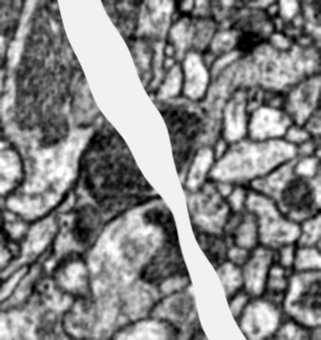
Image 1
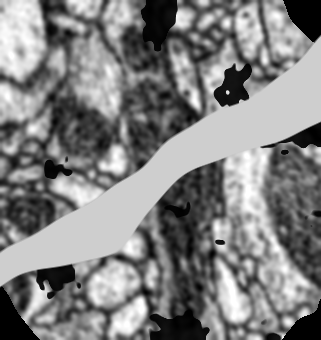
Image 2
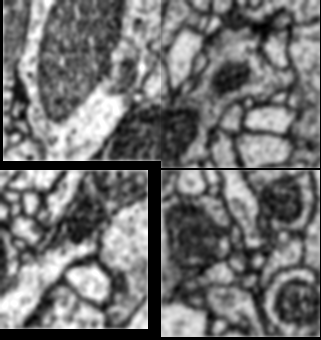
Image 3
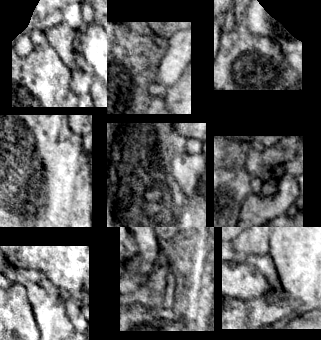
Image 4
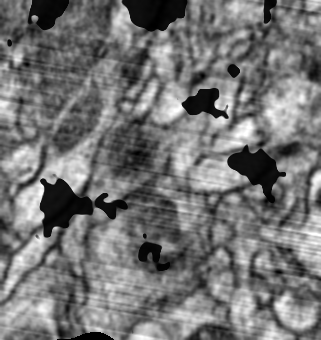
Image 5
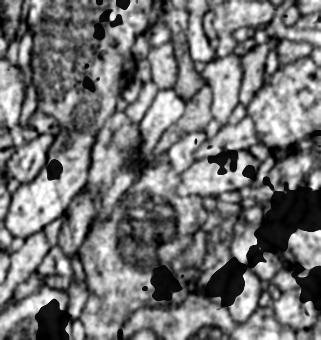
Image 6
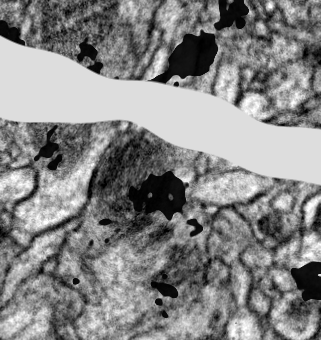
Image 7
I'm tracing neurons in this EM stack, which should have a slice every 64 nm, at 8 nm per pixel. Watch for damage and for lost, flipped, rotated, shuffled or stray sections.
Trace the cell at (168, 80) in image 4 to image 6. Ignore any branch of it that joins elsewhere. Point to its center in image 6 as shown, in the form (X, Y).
(241, 137)

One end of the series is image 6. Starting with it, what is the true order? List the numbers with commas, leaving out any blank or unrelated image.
6, 5, 7, 1, 3, 2, 4

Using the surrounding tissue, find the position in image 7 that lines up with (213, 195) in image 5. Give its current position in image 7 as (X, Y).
(210, 208)

